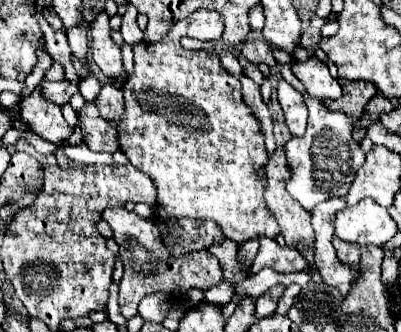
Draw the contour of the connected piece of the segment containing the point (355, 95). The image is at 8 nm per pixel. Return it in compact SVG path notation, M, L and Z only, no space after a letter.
M338 80L340 86L342 86L342 98L340 100L326 100L324 106L334 110L334 112L344 112L346 116L350 118L360 118L362 112L364 112L364 106L368 104L368 100L378 92L374 88L374 84L370 82L364 82L364 80L358 80L358 82L352 82L352 80Z

